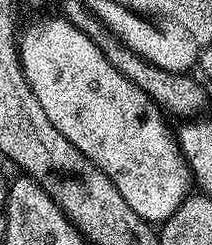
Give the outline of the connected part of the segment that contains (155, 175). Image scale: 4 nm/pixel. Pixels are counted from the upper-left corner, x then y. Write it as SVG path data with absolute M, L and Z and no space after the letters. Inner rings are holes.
M59 17L52 21L39 21L24 33L22 30L18 42L19 61L33 95L37 95L41 107L45 107L49 123L53 123L61 135L68 137L115 184L117 191L121 191L121 199L125 199L141 219L152 223L167 221L192 192L193 178L179 149L176 134L167 126L164 110L109 63L89 35Z

